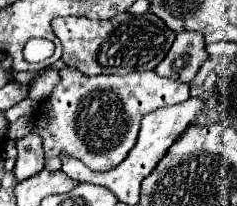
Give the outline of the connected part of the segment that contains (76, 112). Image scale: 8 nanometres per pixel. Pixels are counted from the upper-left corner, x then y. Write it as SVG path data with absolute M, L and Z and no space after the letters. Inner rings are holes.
M66 67L66 69L60 69L60 75L62 75L62 81L56 85L56 89L50 93L50 97L44 99L40 105L40 115L46 113L52 117L50 125L42 131L46 157L58 157L60 151L66 151L68 155L74 155L86 167L90 167L92 171L98 171L98 173L118 167L128 157L128 153L132 151L132 147L138 139L140 119L146 113L150 113L162 105L176 105L176 103L186 101L190 97L188 83L160 77L160 75L156 75L156 71L134 71L128 75L82 77L76 69Z

